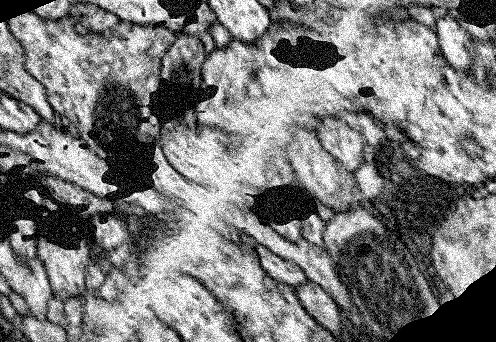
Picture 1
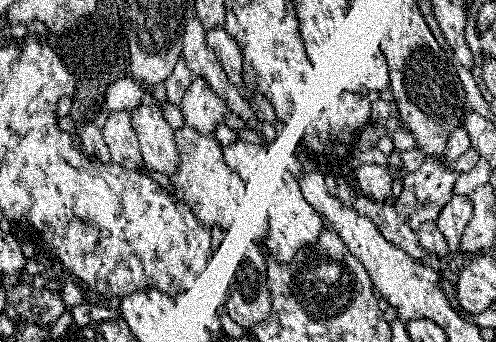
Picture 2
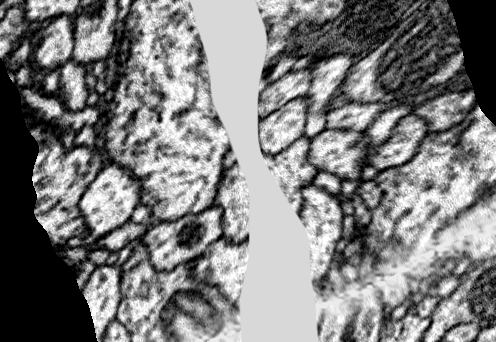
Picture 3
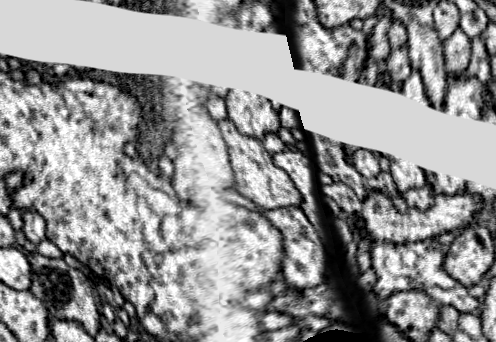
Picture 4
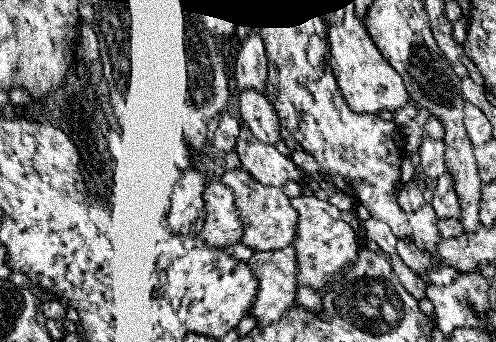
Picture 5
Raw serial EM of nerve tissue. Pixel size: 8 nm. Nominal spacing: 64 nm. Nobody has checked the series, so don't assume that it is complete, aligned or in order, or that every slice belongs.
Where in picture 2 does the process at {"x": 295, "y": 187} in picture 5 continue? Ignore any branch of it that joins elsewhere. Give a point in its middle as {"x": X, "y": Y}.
{"x": 226, "y": 136}

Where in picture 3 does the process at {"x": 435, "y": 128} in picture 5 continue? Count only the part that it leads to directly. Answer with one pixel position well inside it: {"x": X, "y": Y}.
{"x": 446, "y": 286}

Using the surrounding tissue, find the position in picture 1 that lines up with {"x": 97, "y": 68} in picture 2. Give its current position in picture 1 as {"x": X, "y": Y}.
{"x": 404, "y": 190}

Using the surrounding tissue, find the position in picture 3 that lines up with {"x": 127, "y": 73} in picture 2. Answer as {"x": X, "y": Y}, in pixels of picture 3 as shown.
{"x": 356, "y": 56}

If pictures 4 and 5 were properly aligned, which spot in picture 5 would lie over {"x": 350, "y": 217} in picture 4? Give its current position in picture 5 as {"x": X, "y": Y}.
{"x": 385, "y": 250}

